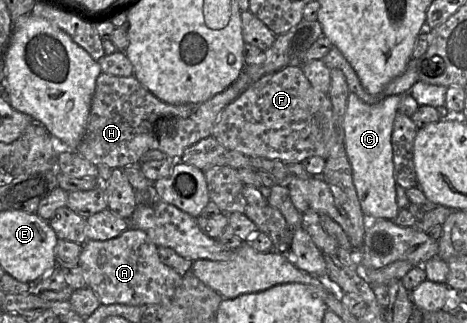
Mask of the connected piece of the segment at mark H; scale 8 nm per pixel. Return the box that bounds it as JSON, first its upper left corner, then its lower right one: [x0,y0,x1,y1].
[76,69,250,169]

